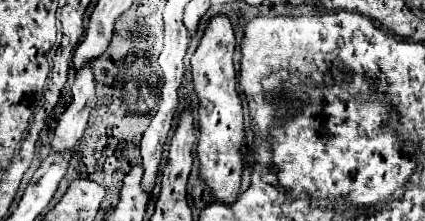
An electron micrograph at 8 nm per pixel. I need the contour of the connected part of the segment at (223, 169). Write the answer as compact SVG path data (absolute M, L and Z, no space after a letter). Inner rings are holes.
M214 16L210 18L210 24L206 26L206 32L200 40L198 50L192 56L192 80L194 80L194 92L198 96L198 130L200 130L200 140L196 144L196 156L200 162L200 180L212 190L214 198L220 202L234 202L240 194L240 182L242 182L242 172L244 172L244 162L242 162L242 146L244 146L244 110L242 110L242 100L236 92L236 70L234 70L234 50L236 50L236 40L232 32L232 24L226 16Z

